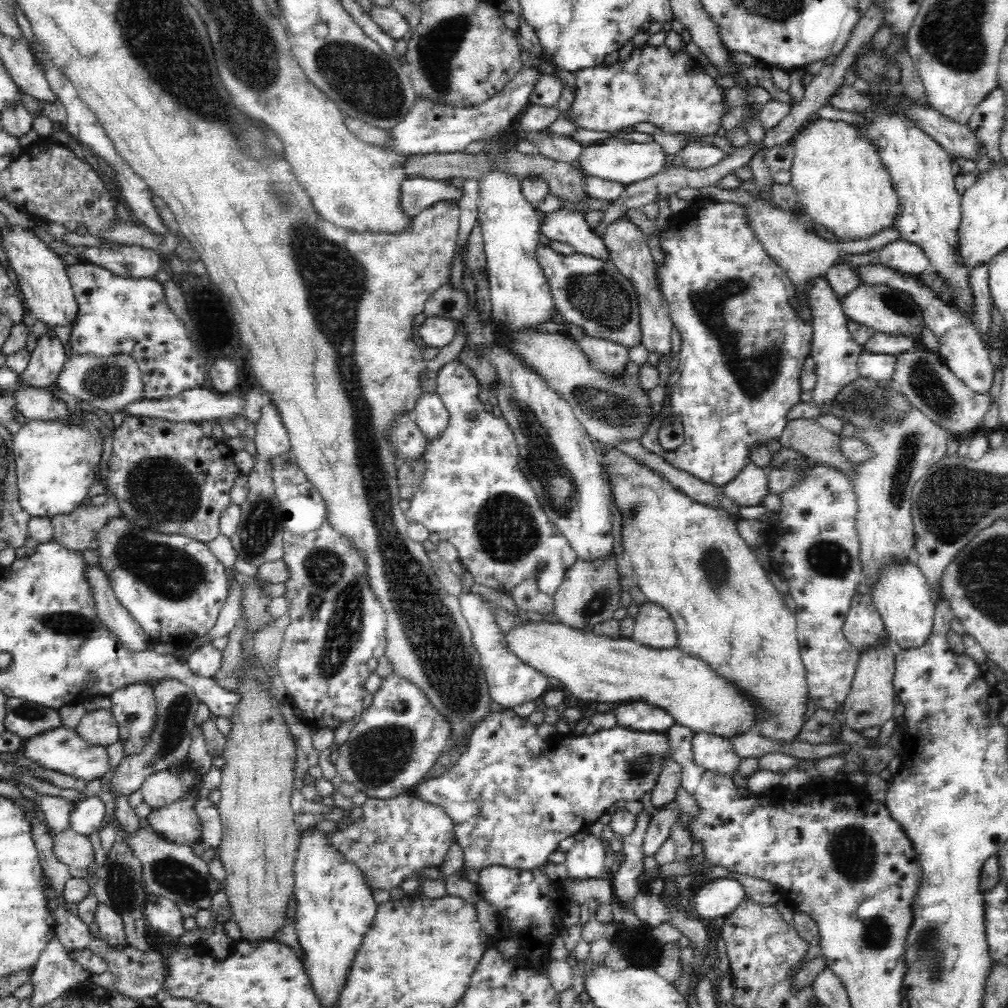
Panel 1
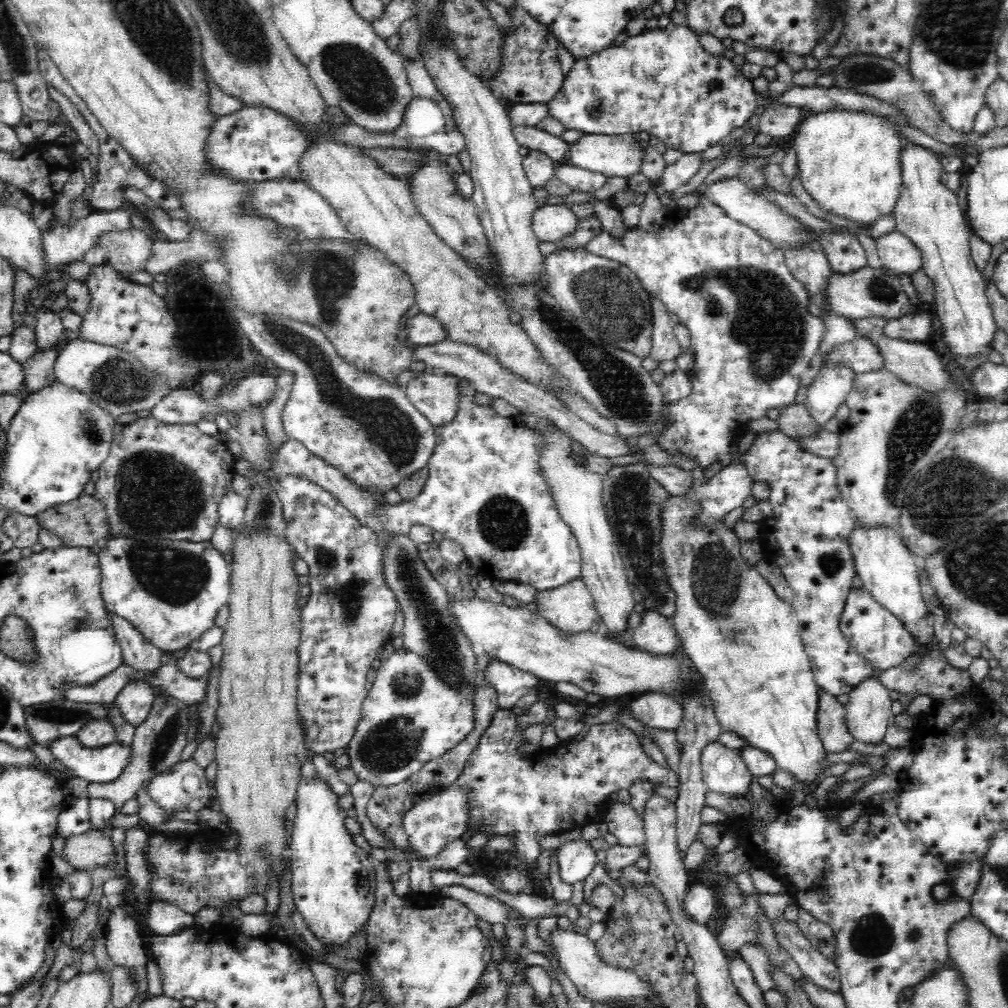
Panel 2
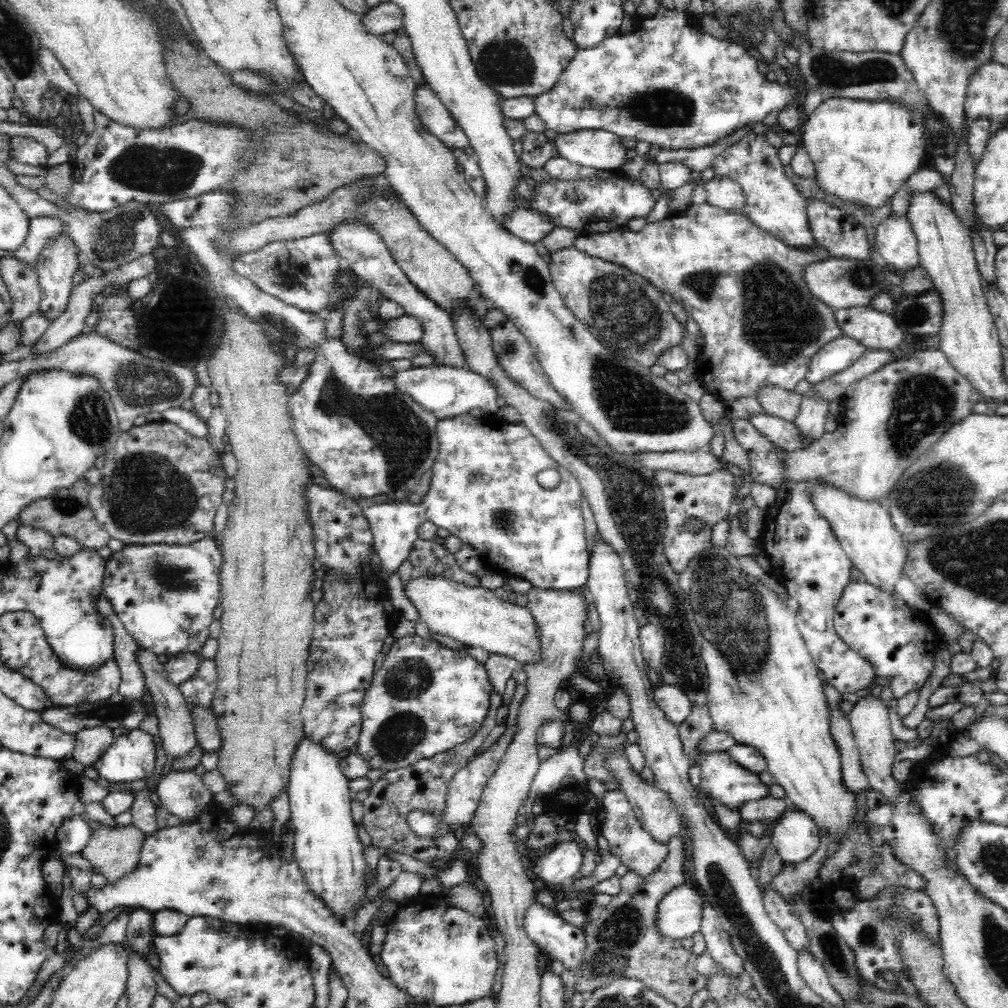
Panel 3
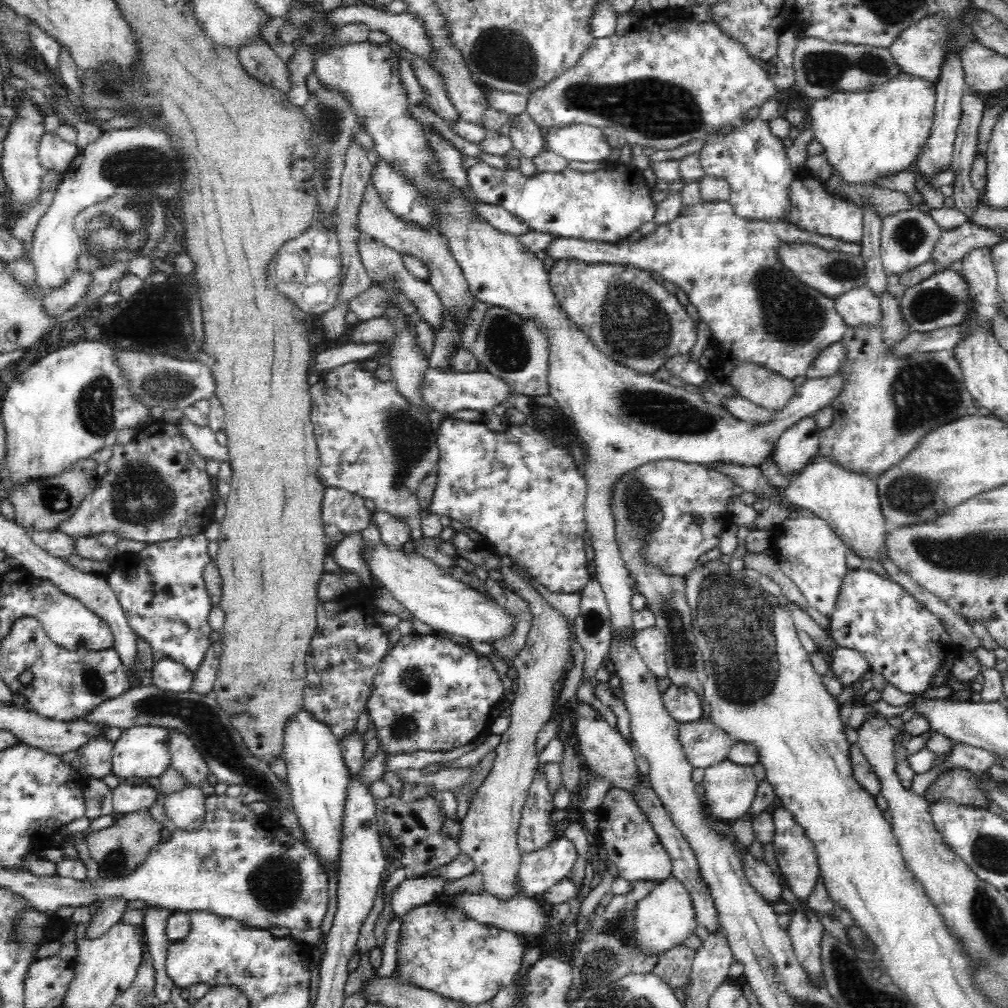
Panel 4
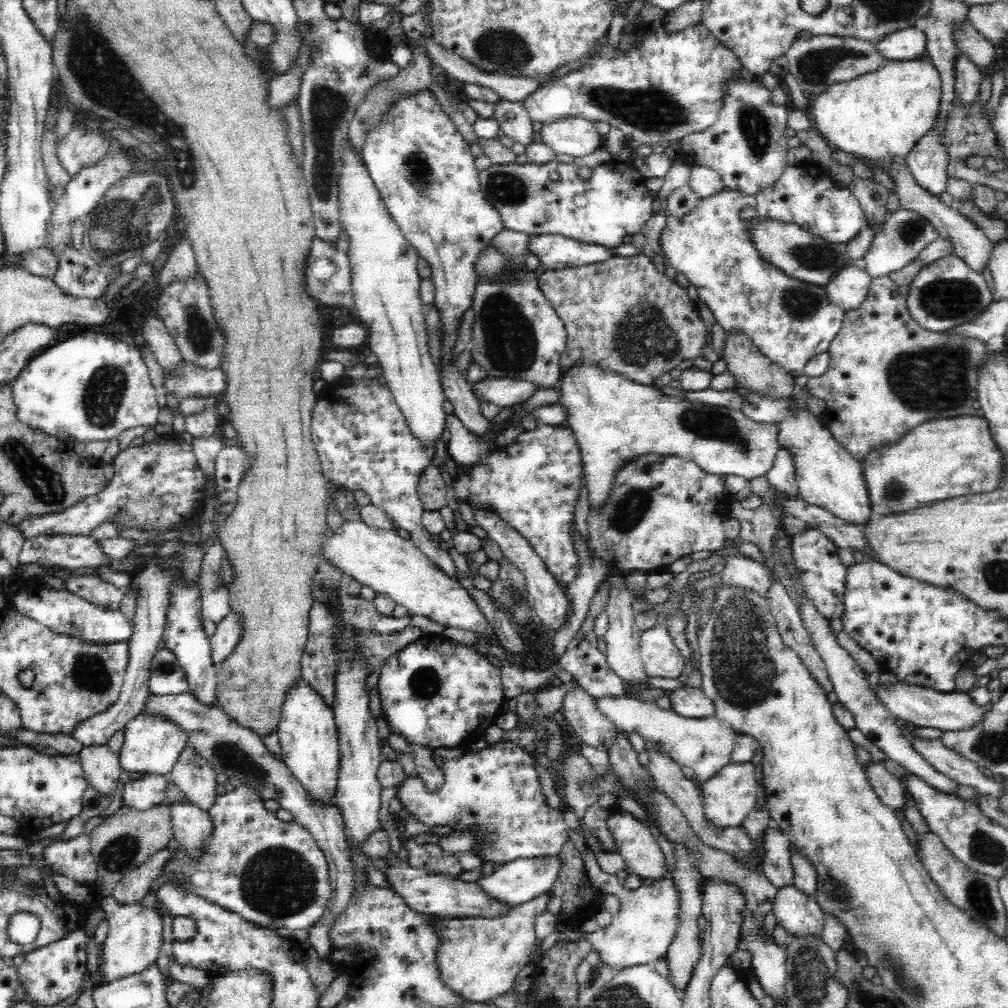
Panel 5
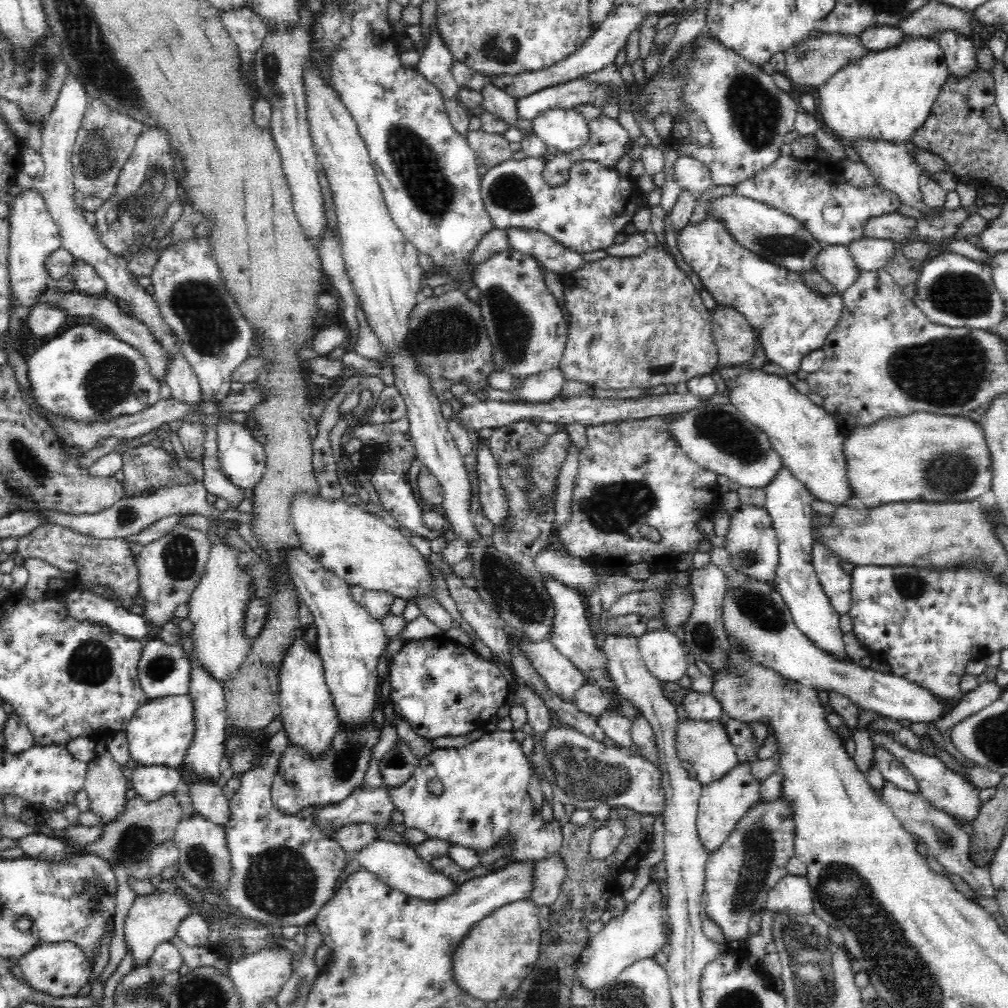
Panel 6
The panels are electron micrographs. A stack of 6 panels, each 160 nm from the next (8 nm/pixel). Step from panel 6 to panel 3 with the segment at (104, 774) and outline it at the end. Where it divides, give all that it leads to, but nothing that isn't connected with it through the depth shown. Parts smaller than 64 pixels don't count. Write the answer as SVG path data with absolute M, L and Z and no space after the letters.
M107 726L83 728L74 736L73 758L84 767L96 764L113 742L112 729Z

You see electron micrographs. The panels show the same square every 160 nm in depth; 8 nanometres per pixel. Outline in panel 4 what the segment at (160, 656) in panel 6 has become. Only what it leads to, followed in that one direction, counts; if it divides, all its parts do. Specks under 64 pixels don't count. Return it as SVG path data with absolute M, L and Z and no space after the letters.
M168 657L154 662L152 685L170 692L186 692L190 691L192 682L193 673L182 662L176 662Z

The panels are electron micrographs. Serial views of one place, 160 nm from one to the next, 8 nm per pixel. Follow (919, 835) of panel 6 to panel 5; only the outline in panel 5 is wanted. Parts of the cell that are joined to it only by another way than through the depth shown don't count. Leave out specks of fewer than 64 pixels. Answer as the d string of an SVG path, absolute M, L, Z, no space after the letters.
M871 760L864 768L866 779L869 780L880 801L893 810L898 808L904 810L905 798L901 780L888 772L882 761Z

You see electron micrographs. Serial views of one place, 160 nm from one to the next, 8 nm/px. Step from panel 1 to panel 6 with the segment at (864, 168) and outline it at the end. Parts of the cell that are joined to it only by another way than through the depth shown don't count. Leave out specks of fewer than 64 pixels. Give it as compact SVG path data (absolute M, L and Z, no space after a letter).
M904 38L894 47L883 51L867 52L863 58L848 63L846 67L831 75L826 84L818 87L819 103L815 115L835 138L839 137L839 141L845 144L853 144L854 141L859 140L882 140L897 145L905 144L930 116L934 101L948 77L944 53L936 39Z

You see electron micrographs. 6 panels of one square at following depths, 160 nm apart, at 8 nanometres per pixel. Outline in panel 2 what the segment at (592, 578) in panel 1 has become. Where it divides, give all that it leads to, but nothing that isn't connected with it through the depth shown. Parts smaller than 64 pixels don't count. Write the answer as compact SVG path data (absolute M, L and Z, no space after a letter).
M581 576L535 598L538 613L564 634L588 631L599 614L592 593Z

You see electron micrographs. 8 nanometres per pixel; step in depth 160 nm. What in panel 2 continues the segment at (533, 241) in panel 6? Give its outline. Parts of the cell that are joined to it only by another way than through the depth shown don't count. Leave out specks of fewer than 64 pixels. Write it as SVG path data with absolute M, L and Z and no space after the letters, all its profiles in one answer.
M700 196L699 201L692 208L691 210L684 210L683 213L678 214L678 218L676 221L667 221L663 226L662 229L658 231L658 233L650 233L650 232L644 232L644 230L641 230L639 227L630 228L630 230L627 231L625 235L620 236L620 238L615 239L613 235L609 233L609 231L602 230L598 235L595 235L590 242L587 242L584 244L584 246L581 247L575 247L574 249L582 248L586 249L586 251L593 255L598 255L603 258L608 258L609 260L618 262L620 264L625 265L630 269L630 271L639 279L641 282L641 286L645 289L646 292L654 295L657 297L665 306L666 309L670 312L678 316L680 318L680 323L686 329L688 329L688 332L690 333L691 337L691 345L690 347L693 350L694 355L694 364L688 372L688 377L690 377L690 387L692 387L692 390L690 392L689 396L686 396L685 398L682 398L681 400L678 400L677 402L672 403L669 406L669 413L668 413L668 424L665 426L665 428L656 436L656 445L658 447L664 449L664 453L668 453L672 456L676 455L684 455L684 457L688 457L688 459L692 459L694 461L694 465L696 465L696 474L701 475L704 470L712 466L712 464L719 463L721 465L721 468L724 468L725 466L728 466L730 463L734 462L734 457L732 457L732 451L731 448L734 446L734 443L736 443L738 437L740 436L740 433L744 430L748 429L749 423L752 422L752 420L758 420L760 418L767 417L768 411L770 409L781 409L781 408L788 408L788 406L794 406L795 399L798 392L798 387L801 385L801 374L808 368L810 360L812 360L812 357L818 353L818 350L820 349L821 345L821 339L824 337L825 332L825 324L821 320L820 317L812 315L810 312L808 312L808 304L809 304L809 292L806 291L806 288L803 283L793 278L793 275L788 271L787 264L785 263L785 253L784 251L781 251L778 249L778 247L775 247L773 243L769 243L766 241L765 238L762 238L761 235L757 233L757 231L752 230L749 226L743 225L741 222L738 222L734 220L733 218L730 218L725 212L723 208L720 208L717 204L714 204L710 202L705 196Z

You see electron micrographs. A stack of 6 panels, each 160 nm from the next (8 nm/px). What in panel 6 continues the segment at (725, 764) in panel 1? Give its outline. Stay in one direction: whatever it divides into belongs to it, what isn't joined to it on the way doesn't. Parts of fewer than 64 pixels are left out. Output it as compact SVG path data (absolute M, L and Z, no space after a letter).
M742 762L733 767L723 778L702 786L697 811L697 831L708 853L720 848L722 842L734 830L736 824L759 802L761 782L752 776L753 762Z

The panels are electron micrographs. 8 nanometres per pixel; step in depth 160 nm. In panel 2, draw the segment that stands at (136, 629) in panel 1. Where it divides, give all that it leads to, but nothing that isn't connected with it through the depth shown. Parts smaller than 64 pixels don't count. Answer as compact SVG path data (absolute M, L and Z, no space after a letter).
M109 613L108 619L121 646L123 664L143 674L154 672L161 665L160 656L163 652L145 639L125 618L119 617L116 613Z

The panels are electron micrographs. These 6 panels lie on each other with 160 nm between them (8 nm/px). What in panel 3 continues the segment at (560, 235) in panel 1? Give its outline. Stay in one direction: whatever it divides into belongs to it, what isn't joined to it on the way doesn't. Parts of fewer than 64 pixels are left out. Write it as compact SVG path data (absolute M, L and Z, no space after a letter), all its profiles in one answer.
M522 207L512 211L509 217L503 220L503 224L510 234L533 245L539 245L541 240L556 227L542 213L522 210Z

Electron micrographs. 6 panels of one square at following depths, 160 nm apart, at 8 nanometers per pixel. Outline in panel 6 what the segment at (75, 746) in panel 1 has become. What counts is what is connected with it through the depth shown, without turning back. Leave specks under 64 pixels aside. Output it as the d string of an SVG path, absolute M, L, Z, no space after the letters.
M186 693L149 699L144 706L134 712L125 733L129 744L129 756L138 766L180 769L195 733L193 698Z

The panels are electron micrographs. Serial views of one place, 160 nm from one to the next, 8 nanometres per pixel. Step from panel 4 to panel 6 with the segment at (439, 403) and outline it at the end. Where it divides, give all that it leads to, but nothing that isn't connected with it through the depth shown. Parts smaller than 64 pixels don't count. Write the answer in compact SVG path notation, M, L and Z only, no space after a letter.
M550 369L516 380L516 384L508 391L518 401L542 403L559 397L560 388L562 388L564 381L564 375L560 369Z

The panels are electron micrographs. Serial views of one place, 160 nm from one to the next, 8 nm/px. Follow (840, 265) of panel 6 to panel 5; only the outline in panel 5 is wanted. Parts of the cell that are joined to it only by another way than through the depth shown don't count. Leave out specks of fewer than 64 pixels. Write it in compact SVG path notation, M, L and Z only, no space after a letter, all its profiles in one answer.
M850 261L844 270L840 270L830 280L825 290L828 292L828 299L846 313L862 306L872 280L866 271L858 270Z

